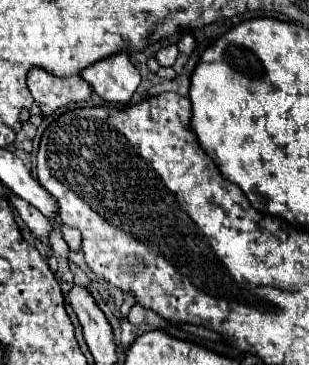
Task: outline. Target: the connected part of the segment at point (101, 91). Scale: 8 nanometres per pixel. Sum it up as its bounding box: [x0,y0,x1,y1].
[80,53,140,103]

